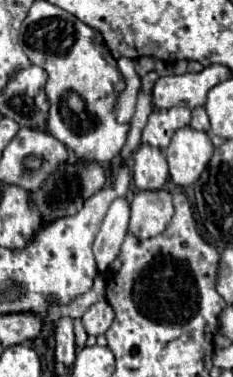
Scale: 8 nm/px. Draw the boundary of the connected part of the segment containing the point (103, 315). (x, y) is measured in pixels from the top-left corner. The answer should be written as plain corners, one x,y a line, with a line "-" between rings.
99,301
85,311
83,325
89,335
97,337
97,335
103,335
107,327
111,327
113,319
115,319
115,313
111,311
111,305
107,301

